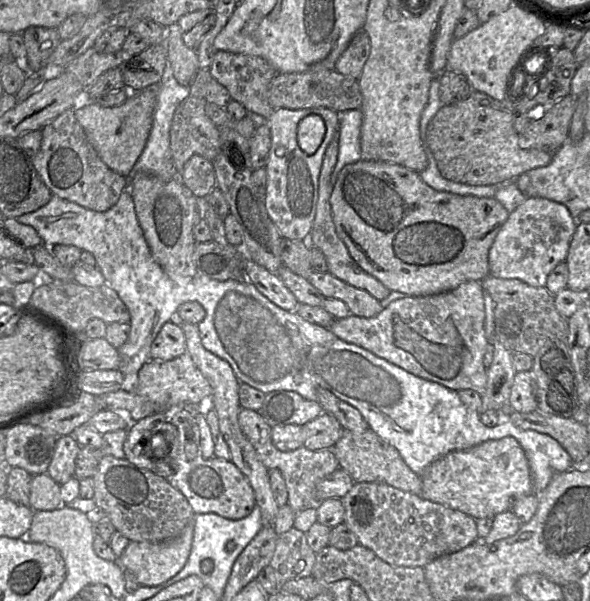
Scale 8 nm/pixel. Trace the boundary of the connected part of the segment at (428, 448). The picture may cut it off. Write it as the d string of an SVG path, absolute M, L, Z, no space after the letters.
M126 188L118 202L105 212L89 210L52 195L45 206L21 215L16 220L23 225L33 227L44 246L72 245L94 256L96 266L103 274L106 284L116 291L130 314L129 337L117 349L121 358L118 370L124 376L125 386L134 384L141 367L152 360L151 345L162 326L176 319L177 309L182 303L195 301L200 303L206 312L204 320L197 325L203 346L226 360L240 383L248 384L265 394L281 390L295 391L311 401L317 401L318 388L330 391L340 400L355 407L368 423L369 429L394 446L405 463L419 476L423 475L431 463L449 452L466 450L485 441L504 437L515 438L525 451L532 475L533 493L544 490L556 473L574 467L568 452L551 436L535 430L521 429L508 419L502 419L496 426L484 425L480 420L479 412L467 408L460 400L457 391L420 378L358 345L339 339L329 329L306 321L294 311L286 311L278 307L247 279L217 281L199 276L170 277L154 259L146 242L129 188Z

